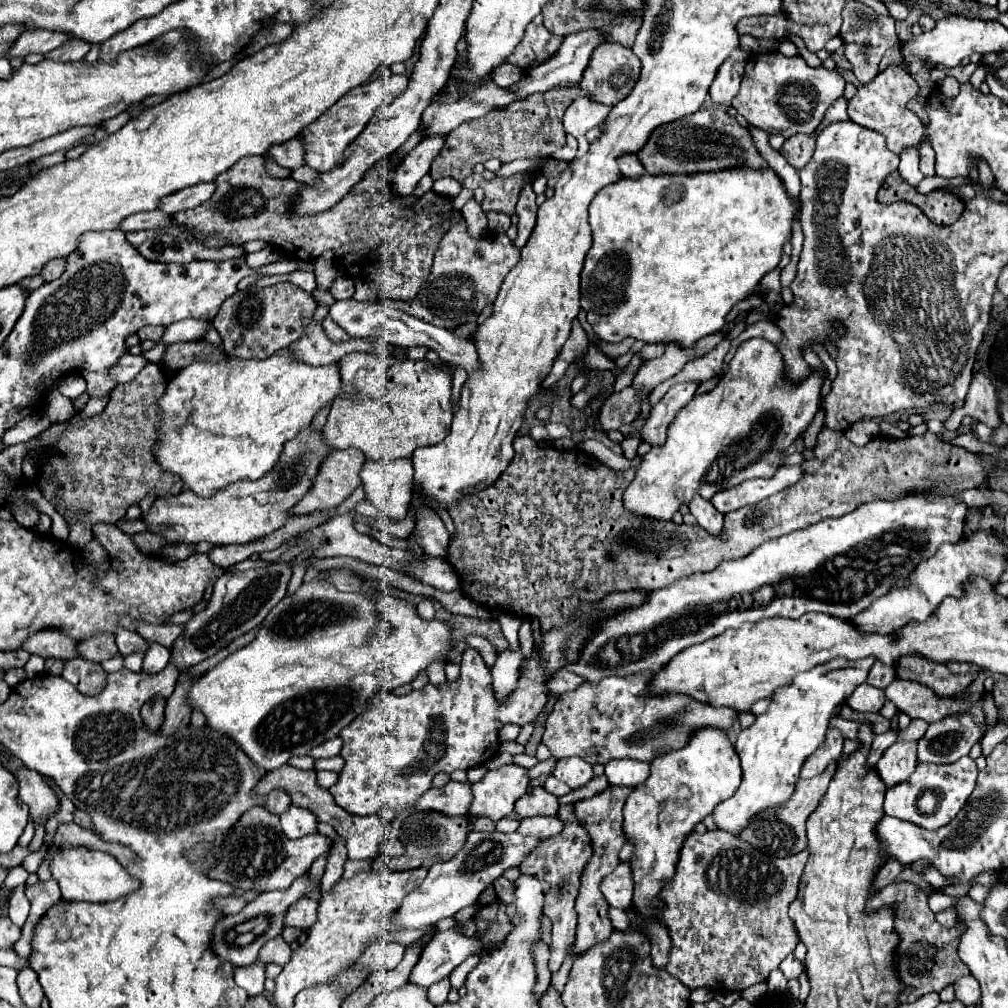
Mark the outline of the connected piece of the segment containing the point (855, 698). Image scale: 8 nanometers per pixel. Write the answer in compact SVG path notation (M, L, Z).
M868 682L860 684L846 700L844 704L850 706L852 710L858 710L858 712L880 712L880 708L884 706L886 698L884 698L884 692L880 688L874 688L870 686Z

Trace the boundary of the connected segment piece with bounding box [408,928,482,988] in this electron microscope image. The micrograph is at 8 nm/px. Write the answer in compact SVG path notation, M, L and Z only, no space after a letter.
M456 928L434 934L432 940L422 948L420 958L408 976L408 982L420 988L430 988L434 982L446 978L468 956L480 952L482 948L478 940L466 938Z

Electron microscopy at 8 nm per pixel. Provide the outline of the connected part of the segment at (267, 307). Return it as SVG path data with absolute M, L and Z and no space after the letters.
M278 282L274 286L256 290L246 288L236 292L220 306L220 312L212 320L212 326L222 336L228 356L242 360L262 360L296 342L296 338L300 338L304 332L304 326L312 320L316 306L318 304L312 294L300 290L292 282Z

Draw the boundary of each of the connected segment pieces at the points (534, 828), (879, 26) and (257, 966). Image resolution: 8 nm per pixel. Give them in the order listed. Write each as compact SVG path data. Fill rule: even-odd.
M536 816L536 818L526 818L522 820L518 832L524 836L536 836L540 840L546 840L554 834L562 832L562 820L558 816Z
M848 2L844 6L840 38L844 40L844 56L852 64L852 72L860 80L860 84L870 84L874 80L874 76L878 74L878 64L888 48L900 47L900 42L894 32L894 20L890 16L882 16L874 12L872 8L860 2Z
M256 960L250 966L234 968L234 980L240 988L248 992L248 996L256 996L264 992L264 966L266 966L264 962Z

